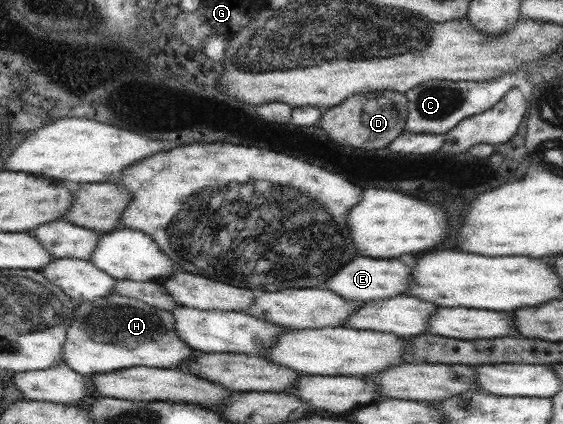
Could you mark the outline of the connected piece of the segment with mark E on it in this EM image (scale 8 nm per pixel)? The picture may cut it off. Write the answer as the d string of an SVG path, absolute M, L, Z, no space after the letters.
M354 257L348 261L348 264L343 265L336 274L332 274L326 280L326 289L330 289L332 293L336 293L338 297L350 299L350 301L367 302L372 300L381 300L402 291L406 291L406 279L412 276L412 267L402 265L402 262L395 258L390 259L368 259L368 257Z

